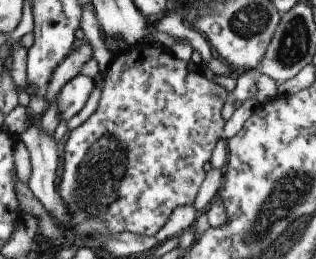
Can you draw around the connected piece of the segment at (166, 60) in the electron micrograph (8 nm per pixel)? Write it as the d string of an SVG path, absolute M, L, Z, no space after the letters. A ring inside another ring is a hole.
M143 39L129 46L125 50L116 53L105 78L102 80L101 98L98 102L97 109L72 132L68 132L69 138L65 142L65 152L63 152L63 175L59 182L58 192L67 206L69 218L65 220L63 227L59 225L64 235L71 238L91 238L91 236L107 236L113 234L117 236L119 232L133 232L143 236L154 237L162 226L168 221L171 212L179 206L193 204L197 196L199 187L205 180L205 173L208 169L211 152L215 148L217 141L224 136L223 127L226 119L221 116L221 109L225 104L225 99L229 92L214 81L208 80L202 72L202 66L178 59L173 56L169 50L161 44L148 42Z

